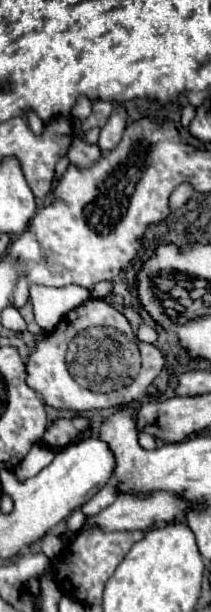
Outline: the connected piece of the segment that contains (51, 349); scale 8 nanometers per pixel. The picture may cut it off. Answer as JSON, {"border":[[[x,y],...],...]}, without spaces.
{"border":[[[90,298],[86,300],[84,304],[80,304],[78,308],[74,308],[72,312],[68,312],[68,318],[64,318],[58,328],[50,334],[46,334],[38,344],[36,348],[30,350],[28,354],[28,360],[26,360],[26,370],[28,370],[28,380],[26,384],[36,390],[38,394],[42,394],[44,402],[48,406],[54,406],[54,408],[60,408],[60,410],[100,410],[100,408],[110,408],[110,406],[122,406],[122,404],[130,404],[130,402],[140,402],[146,398],[146,390],[148,386],[154,382],[154,378],[164,370],[164,354],[152,346],[152,344],[142,344],[140,352],[142,352],[142,370],[138,374],[138,378],[126,386],[126,388],[120,388],[116,392],[108,392],[108,394],[96,394],[96,392],[90,392],[82,386],[76,384],[76,380],[70,376],[68,368],[66,368],[66,348],[68,348],[68,342],[76,336],[76,332],[84,330],[84,328],[90,328],[90,326],[102,326],[102,310],[108,308],[112,310],[110,304],[106,304],[104,300],[98,300],[98,298]]]}

